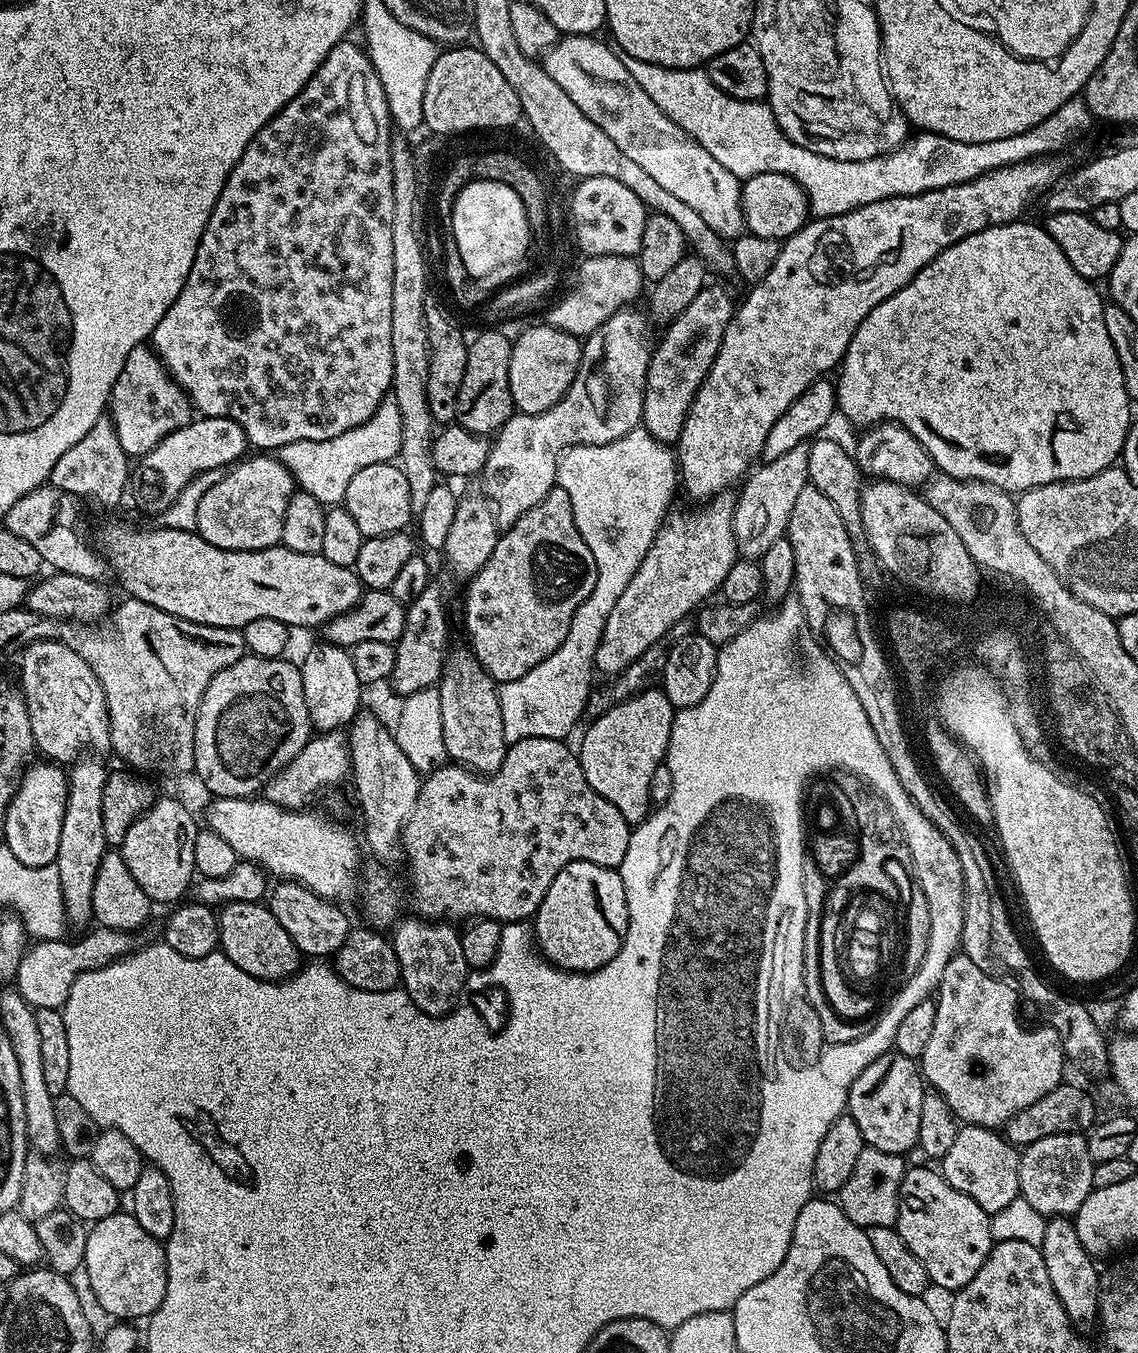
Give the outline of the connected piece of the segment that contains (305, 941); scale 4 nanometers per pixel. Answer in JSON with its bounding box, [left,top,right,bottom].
[266,880,350,958]

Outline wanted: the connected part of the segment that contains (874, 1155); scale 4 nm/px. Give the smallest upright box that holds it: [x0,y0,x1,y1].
[838,1146,906,1229]

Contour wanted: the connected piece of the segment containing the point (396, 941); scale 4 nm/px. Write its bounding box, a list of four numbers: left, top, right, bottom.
[390,914,470,1016]

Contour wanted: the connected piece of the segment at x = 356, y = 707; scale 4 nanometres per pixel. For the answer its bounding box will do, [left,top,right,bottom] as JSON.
[299,643,362,733]

